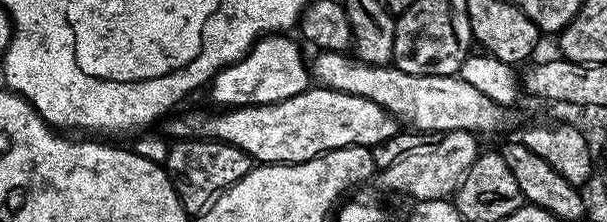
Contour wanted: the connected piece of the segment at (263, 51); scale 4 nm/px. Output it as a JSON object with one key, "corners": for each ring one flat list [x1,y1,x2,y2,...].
{"corners":[[268,34,251,47,246,56,215,73,211,88,212,105,243,108,247,104,276,104,307,91,313,77,303,52,287,34]]}

